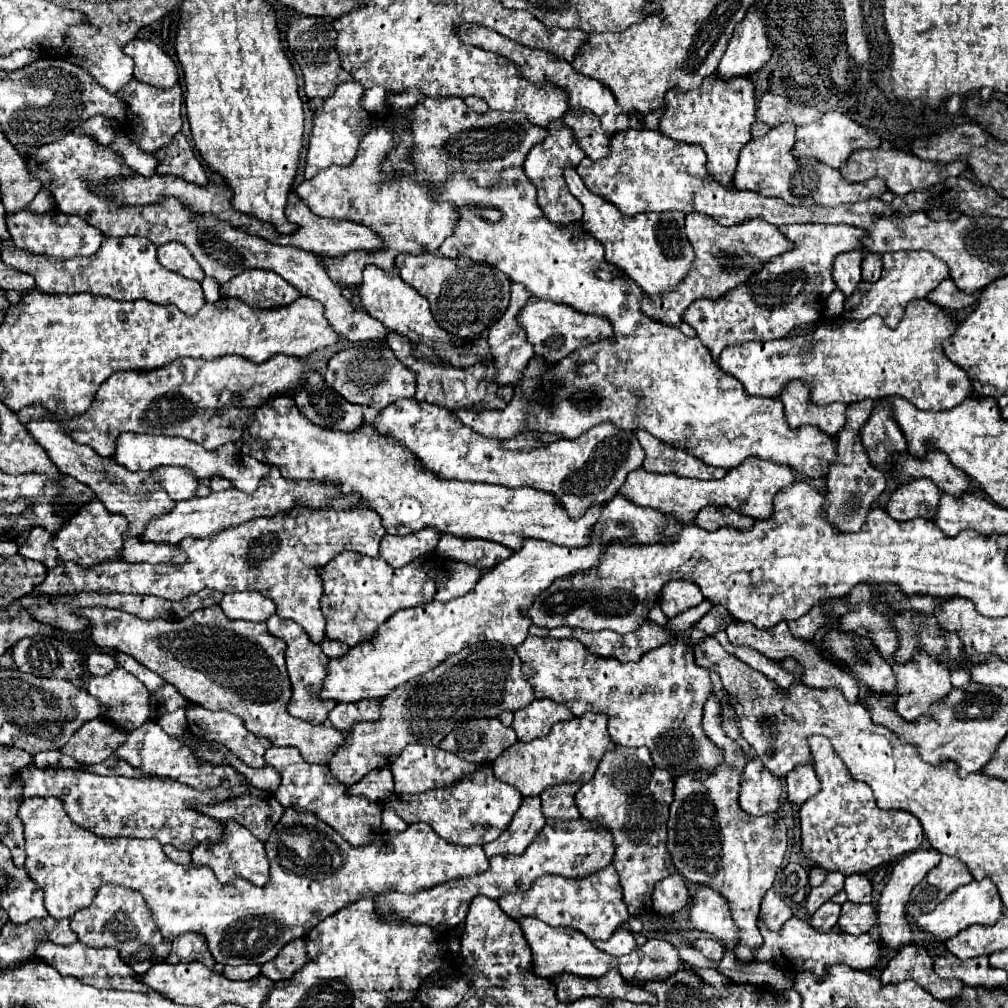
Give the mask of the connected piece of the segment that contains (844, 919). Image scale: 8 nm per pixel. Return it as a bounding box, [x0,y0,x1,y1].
[839,902,877,934]

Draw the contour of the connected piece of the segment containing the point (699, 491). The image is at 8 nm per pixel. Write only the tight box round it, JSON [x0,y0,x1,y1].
[617,458,797,524]

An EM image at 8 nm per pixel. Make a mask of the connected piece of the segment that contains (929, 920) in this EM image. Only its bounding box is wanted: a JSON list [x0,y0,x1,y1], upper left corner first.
[917,878,1003,940]

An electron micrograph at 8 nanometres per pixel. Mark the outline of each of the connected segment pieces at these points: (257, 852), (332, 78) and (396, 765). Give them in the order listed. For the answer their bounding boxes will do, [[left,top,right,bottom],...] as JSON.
[[193,820,269,886],[287,18,353,100],[389,744,479,794]]

